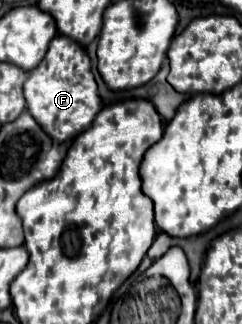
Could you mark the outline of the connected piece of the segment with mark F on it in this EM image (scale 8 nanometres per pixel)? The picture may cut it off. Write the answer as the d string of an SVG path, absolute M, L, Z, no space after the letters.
M62 34L50 42L44 60L30 72L28 80L24 82L24 96L28 112L42 126L42 130L58 142L66 142L84 132L84 128L88 128L88 124L92 124L94 116L100 112L100 96L90 70L90 58L78 42Z

